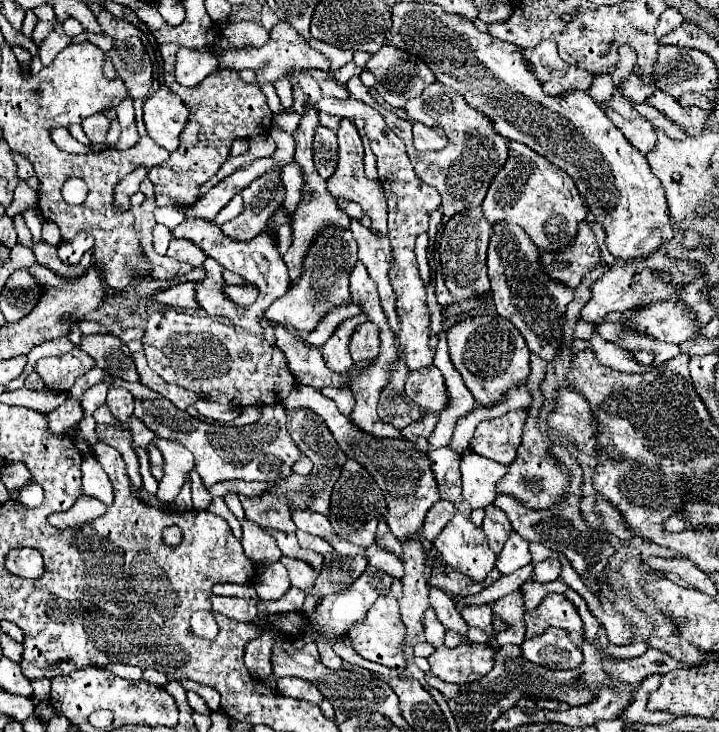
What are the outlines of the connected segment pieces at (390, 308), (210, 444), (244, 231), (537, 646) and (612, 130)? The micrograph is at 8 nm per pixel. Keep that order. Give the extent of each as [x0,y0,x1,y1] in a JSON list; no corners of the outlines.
[[349,218,399,334],[129,382,301,488],[221,168,285,240],[521,628,583,670],[387,2,673,262]]

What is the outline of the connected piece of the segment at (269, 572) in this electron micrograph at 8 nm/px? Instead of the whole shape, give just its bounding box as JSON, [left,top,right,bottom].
[255,562,291,600]

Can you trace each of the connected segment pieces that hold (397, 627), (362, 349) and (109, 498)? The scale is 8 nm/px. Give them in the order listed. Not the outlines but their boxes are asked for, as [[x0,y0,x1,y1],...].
[[347,595,405,672],[349,322,379,362],[83,458,113,502]]

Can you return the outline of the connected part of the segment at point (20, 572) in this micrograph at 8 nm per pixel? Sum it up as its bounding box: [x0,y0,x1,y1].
[5,548,43,578]

